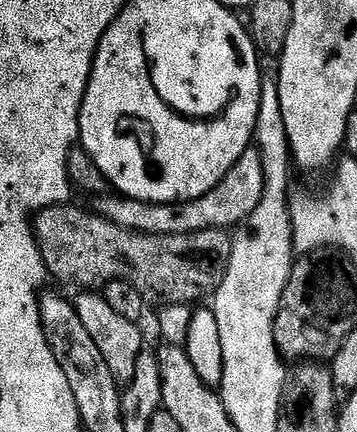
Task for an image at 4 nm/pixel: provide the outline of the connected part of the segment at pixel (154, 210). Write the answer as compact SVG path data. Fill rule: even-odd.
M253 146L245 150L242 158L230 166L226 178L214 186L202 198L186 200L178 204L155 204L145 200L135 200L119 194L105 194L95 201L95 211L102 218L114 222L131 232L141 232L147 236L173 236L174 234L198 234L202 230L236 230L246 221L263 194L263 164L260 152Z

